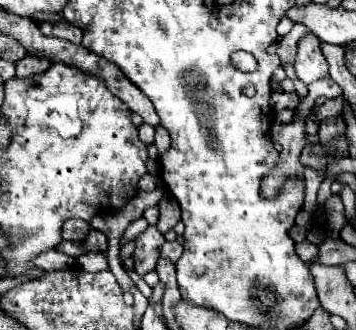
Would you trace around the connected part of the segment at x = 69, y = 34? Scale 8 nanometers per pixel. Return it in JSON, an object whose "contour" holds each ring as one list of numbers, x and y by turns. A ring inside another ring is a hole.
{"contour":[[59,21,59,23,39,23,39,29,47,37,59,37,59,39,71,41,75,45,81,45,81,39,83,39,81,29,75,27,75,25,71,25,71,23,67,23,67,21]]}

